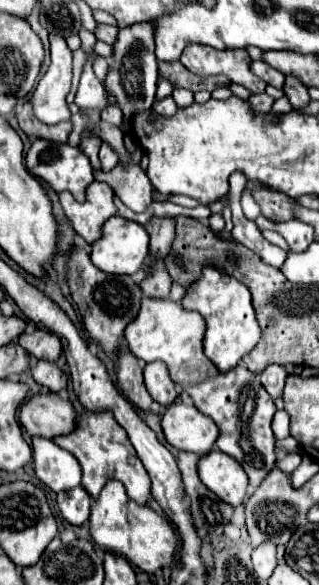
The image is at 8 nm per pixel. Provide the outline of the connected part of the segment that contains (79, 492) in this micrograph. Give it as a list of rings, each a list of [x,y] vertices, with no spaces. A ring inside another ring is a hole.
[[[83,487],[57,493],[57,507],[71,525],[83,525],[91,513],[91,497]]]

